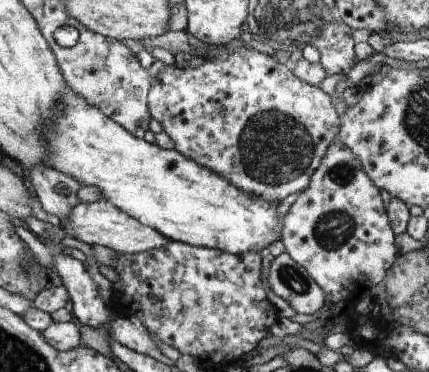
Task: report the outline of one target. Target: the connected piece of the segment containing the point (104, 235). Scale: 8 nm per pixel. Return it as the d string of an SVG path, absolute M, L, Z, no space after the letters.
M102 200L93 203L80 203L72 213L70 213L69 224L62 226L66 234L70 234L78 240L90 244L111 248L116 253L141 253L144 251L161 249L169 244L159 230L154 227L146 226L138 219L126 214L120 207L110 201Z

